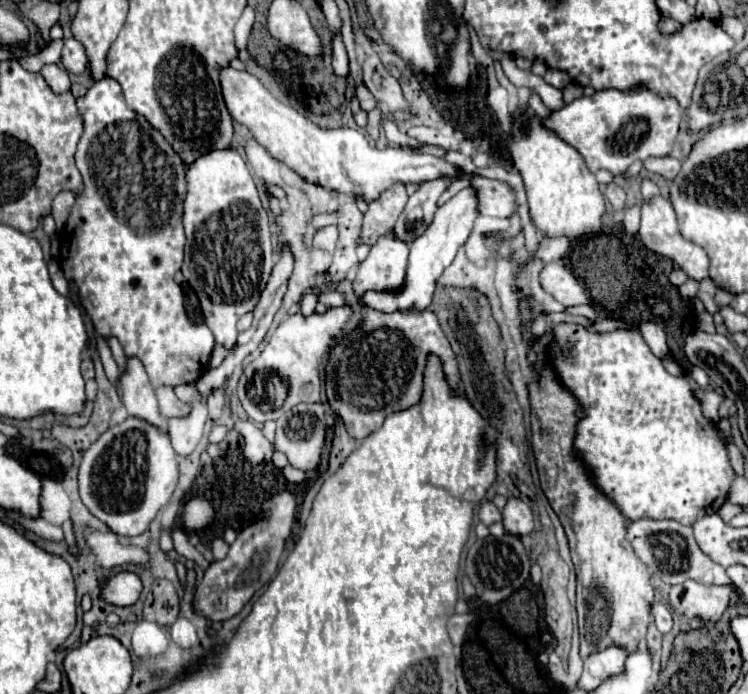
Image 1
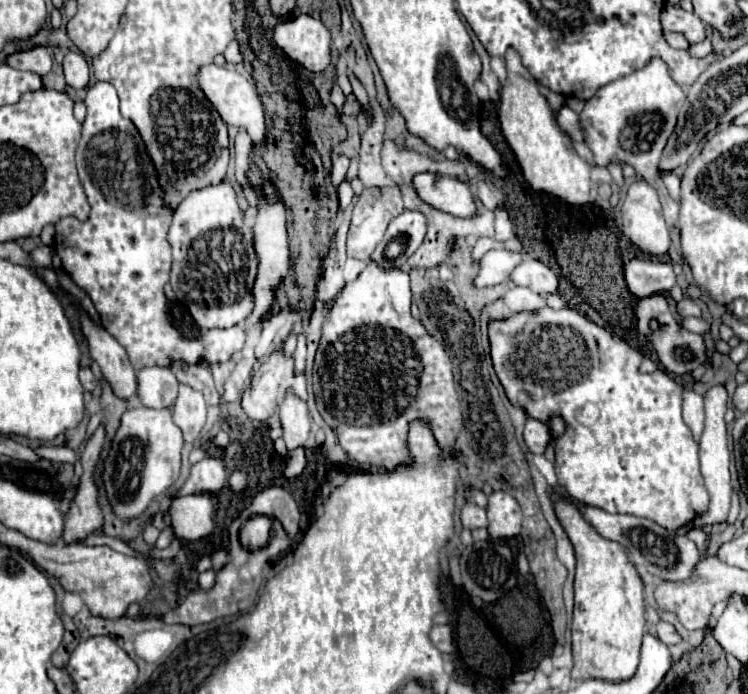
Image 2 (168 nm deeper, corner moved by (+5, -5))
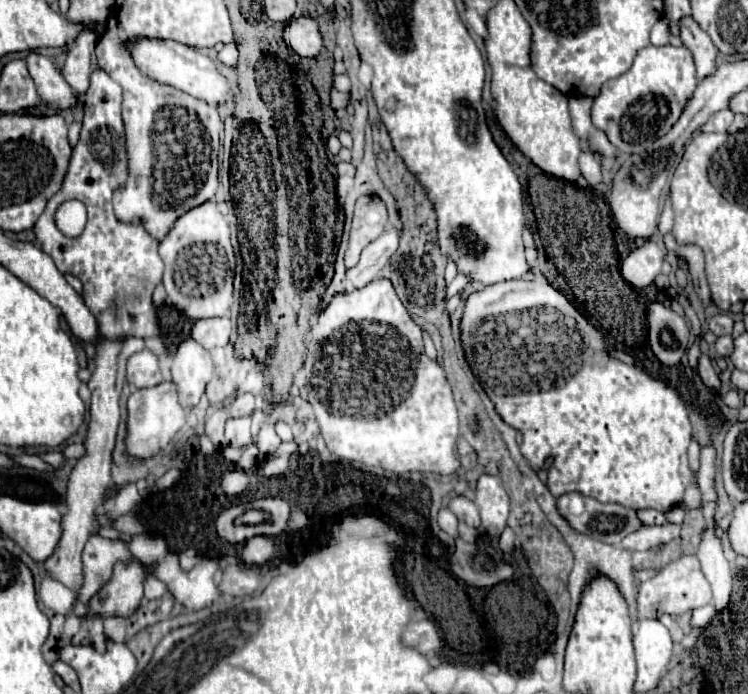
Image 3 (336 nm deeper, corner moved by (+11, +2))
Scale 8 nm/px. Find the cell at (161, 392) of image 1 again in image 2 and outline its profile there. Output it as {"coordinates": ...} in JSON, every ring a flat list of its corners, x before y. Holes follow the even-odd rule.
{"coordinates":[[147,366,137,370,137,396,147,408,169,408,177,398,177,378,169,368]]}

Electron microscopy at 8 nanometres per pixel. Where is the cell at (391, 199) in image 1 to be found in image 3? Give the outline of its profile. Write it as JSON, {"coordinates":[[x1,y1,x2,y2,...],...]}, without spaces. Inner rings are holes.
{"coordinates":[[361,195,355,203,353,225,349,233,349,245,345,253,345,265,353,267,359,261,363,247,379,237,389,223,387,207,381,197,377,195]]}

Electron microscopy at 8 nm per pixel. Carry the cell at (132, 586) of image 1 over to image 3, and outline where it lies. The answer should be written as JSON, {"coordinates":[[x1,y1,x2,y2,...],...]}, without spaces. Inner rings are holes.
{"coordinates":[[101,535,89,537,83,549,83,585,77,591,79,603,89,603,103,589,111,579,117,561,129,565,133,559,125,541,105,539]]}

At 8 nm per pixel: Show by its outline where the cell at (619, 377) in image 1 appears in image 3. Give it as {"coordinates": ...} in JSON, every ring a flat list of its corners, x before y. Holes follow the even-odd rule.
{"coordinates":[[529,279,505,281,505,283,497,283,497,285,491,285,483,291,469,295,467,305,465,305,465,315,461,319,461,337,463,337,467,361,473,369,473,373,477,375,477,379,481,381,483,389,495,403,497,413,501,415,501,419,505,423,509,423,511,427,515,427,517,431,523,433,521,453,529,461,529,465,537,471,545,463,547,457,553,457,553,465,547,471,547,475,549,475,547,487,555,497,569,493,569,491,577,491,587,497,593,497,601,503,619,503,629,509,657,509,661,513,667,513,669,509,673,509,675,505,681,503,685,491,695,483,697,475,691,471,691,467,687,463,687,447,691,441,691,423,689,423,687,407,685,407,683,399,679,397,679,393,673,387,669,387,667,383,663,383,661,379,651,377,641,367,625,365,625,363,613,359,609,355,611,347,603,341,601,333,593,325,589,325,587,319,545,279,543,281,529,281]]}

